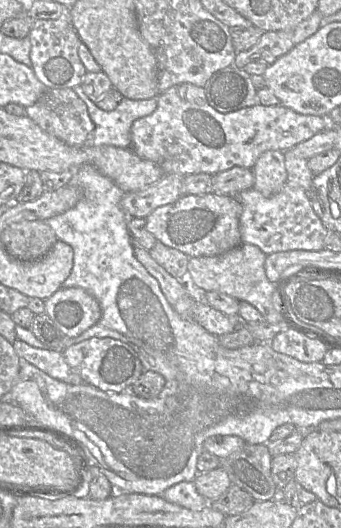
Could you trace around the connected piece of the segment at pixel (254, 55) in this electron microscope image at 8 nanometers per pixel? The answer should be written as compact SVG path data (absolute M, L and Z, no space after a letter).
M266 31L254 46L236 54L233 65L243 68L248 63L255 61L271 65L292 50L294 46L293 31Z

